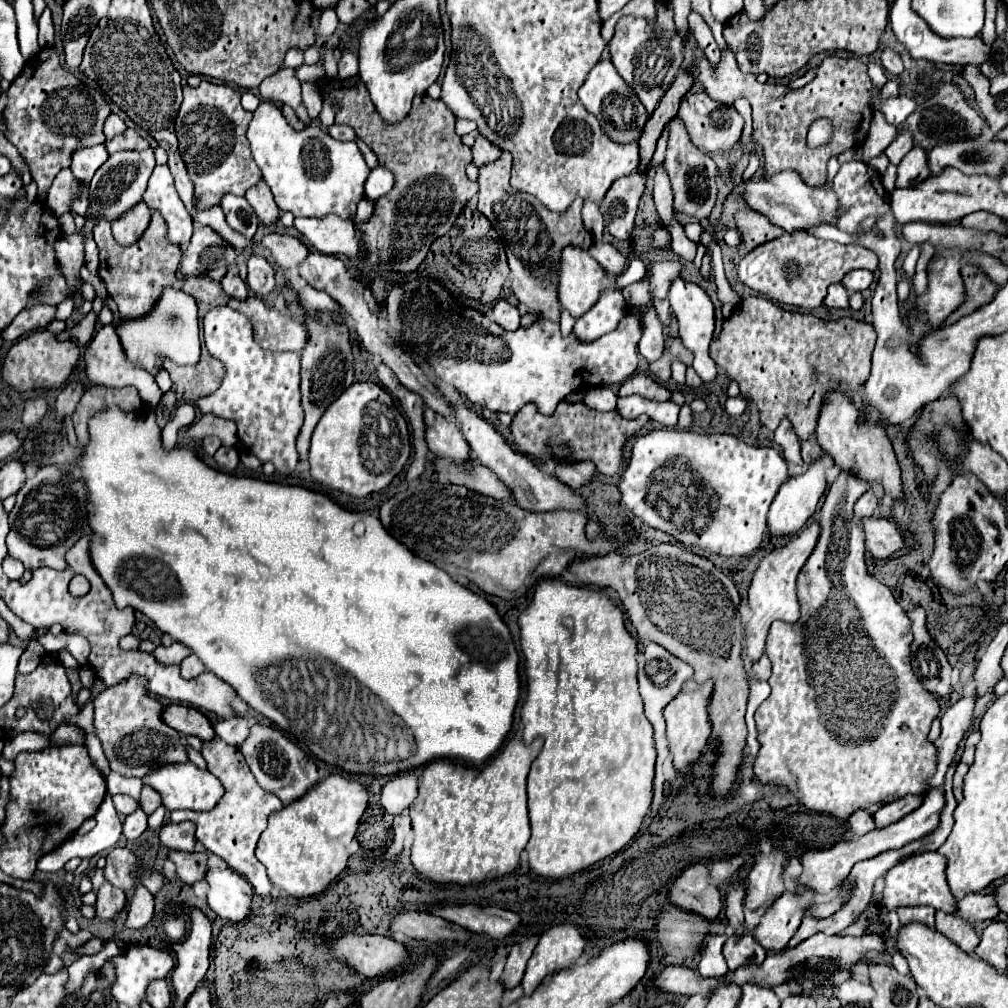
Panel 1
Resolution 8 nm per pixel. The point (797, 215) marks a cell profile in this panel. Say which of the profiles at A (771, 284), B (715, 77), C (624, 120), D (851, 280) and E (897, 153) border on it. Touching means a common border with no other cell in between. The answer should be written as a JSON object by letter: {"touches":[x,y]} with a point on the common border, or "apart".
{"A":{"touches":[794,233]},"B":{"touches":[798,174]},"C":"apart","D":"apart","E":"apart"}

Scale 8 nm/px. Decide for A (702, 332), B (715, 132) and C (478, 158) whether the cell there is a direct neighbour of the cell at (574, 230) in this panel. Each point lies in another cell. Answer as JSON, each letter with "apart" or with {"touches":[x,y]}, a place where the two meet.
{"A":"apart","B":"apart","C":{"touches":[491,162]}}

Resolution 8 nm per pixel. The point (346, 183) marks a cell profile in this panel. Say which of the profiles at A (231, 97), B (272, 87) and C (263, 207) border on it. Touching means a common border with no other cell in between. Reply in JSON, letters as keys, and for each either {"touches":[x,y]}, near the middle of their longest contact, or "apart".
{"A":{"touches":[250,148]},"B":{"touches":[272,102]},"C":{"touches":[272,195]}}

